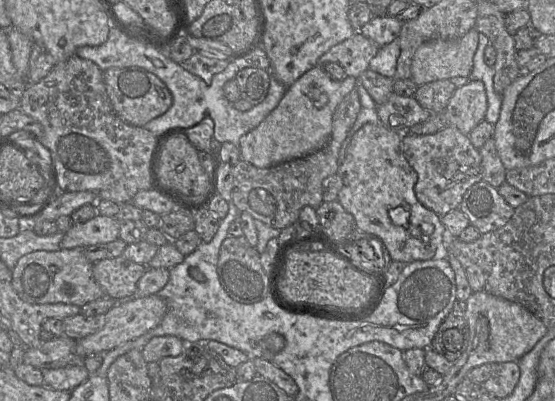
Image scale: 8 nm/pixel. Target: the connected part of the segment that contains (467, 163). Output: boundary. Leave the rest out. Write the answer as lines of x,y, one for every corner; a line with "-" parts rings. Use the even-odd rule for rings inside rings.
454,126
429,135
402,134
402,151
409,165
417,173
414,190
418,201
439,216
460,207
466,191
482,180
481,155
468,135
-
443,158
447,162
445,170
436,167
436,160

